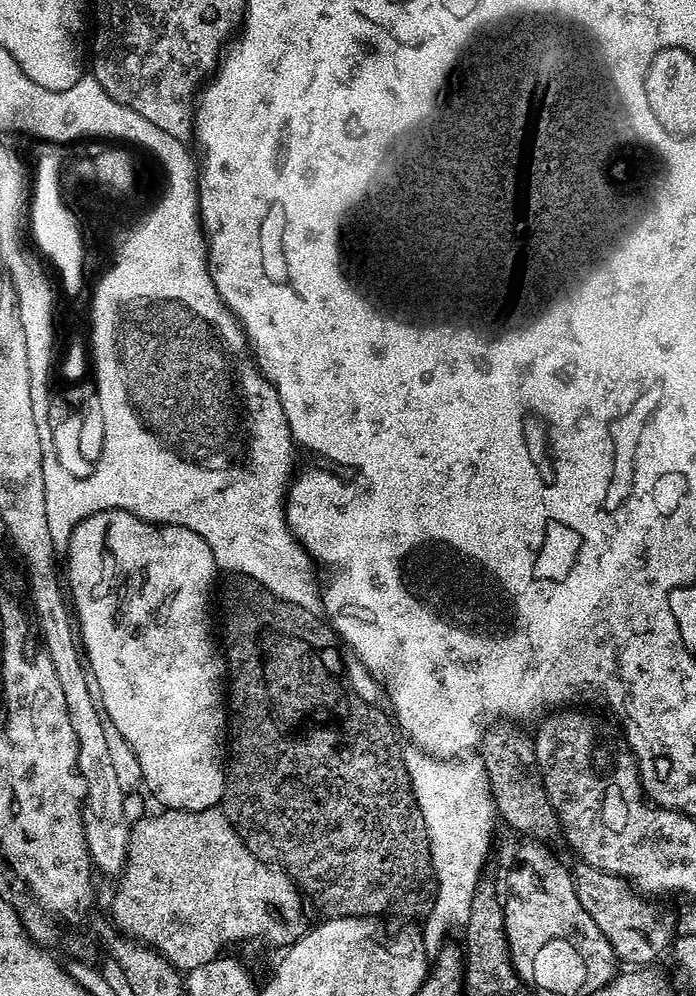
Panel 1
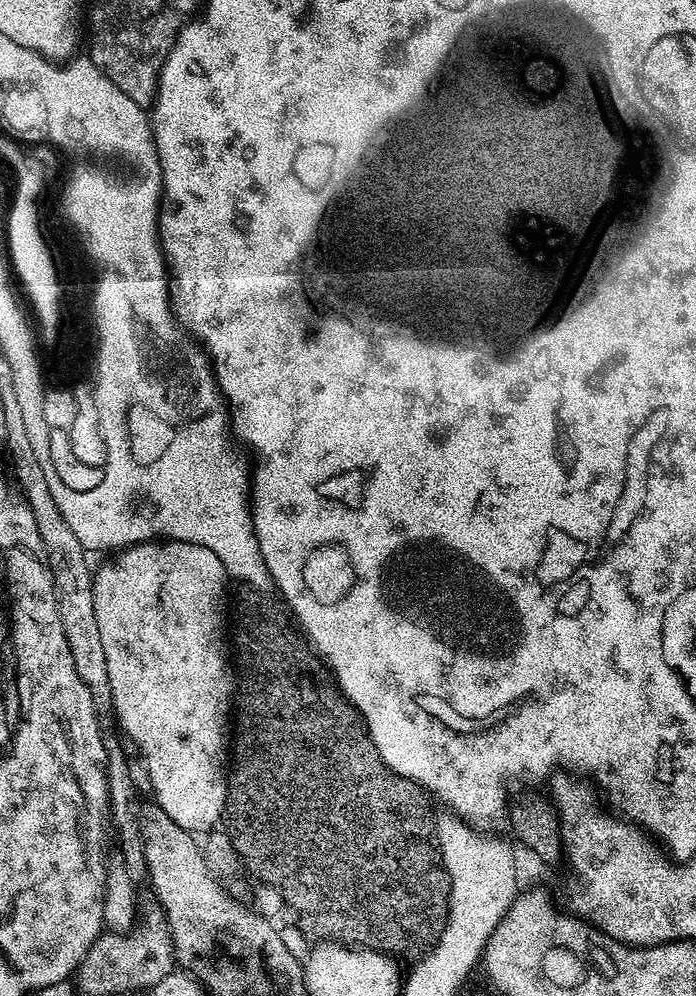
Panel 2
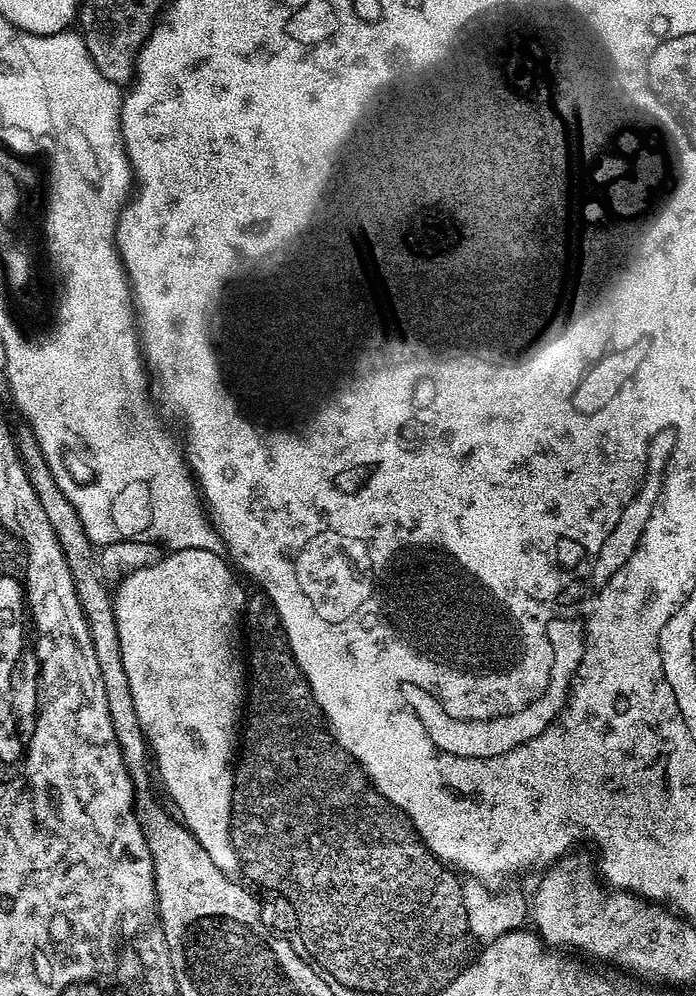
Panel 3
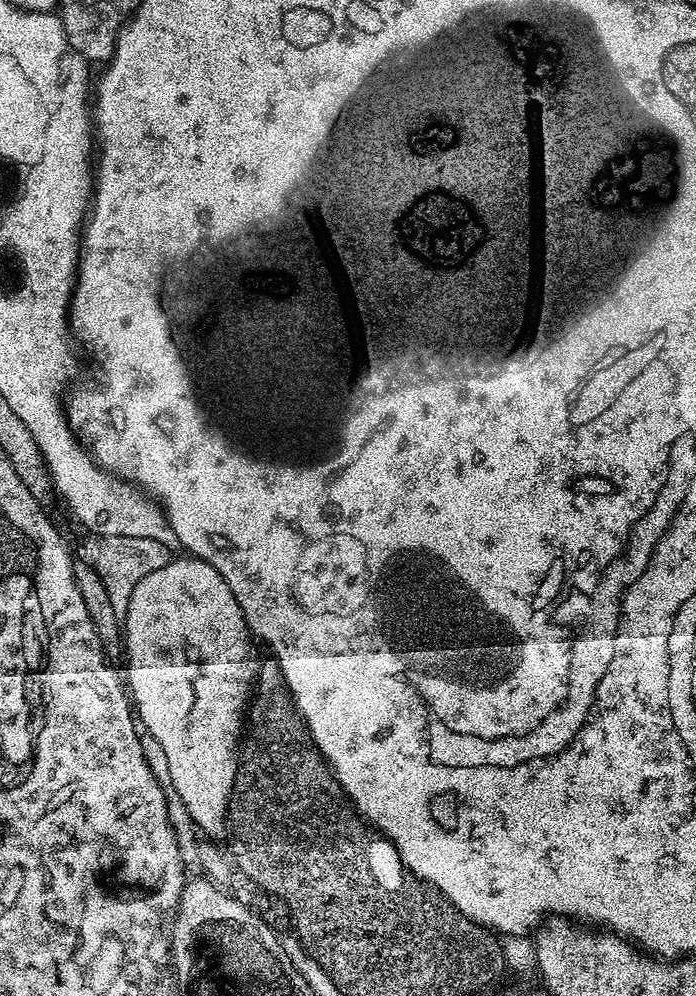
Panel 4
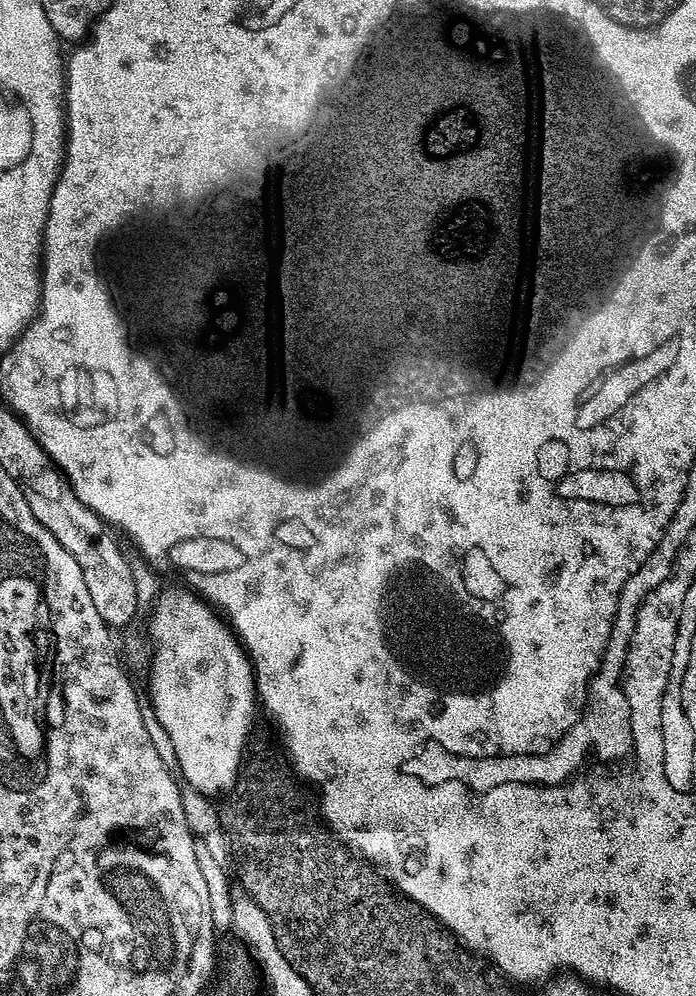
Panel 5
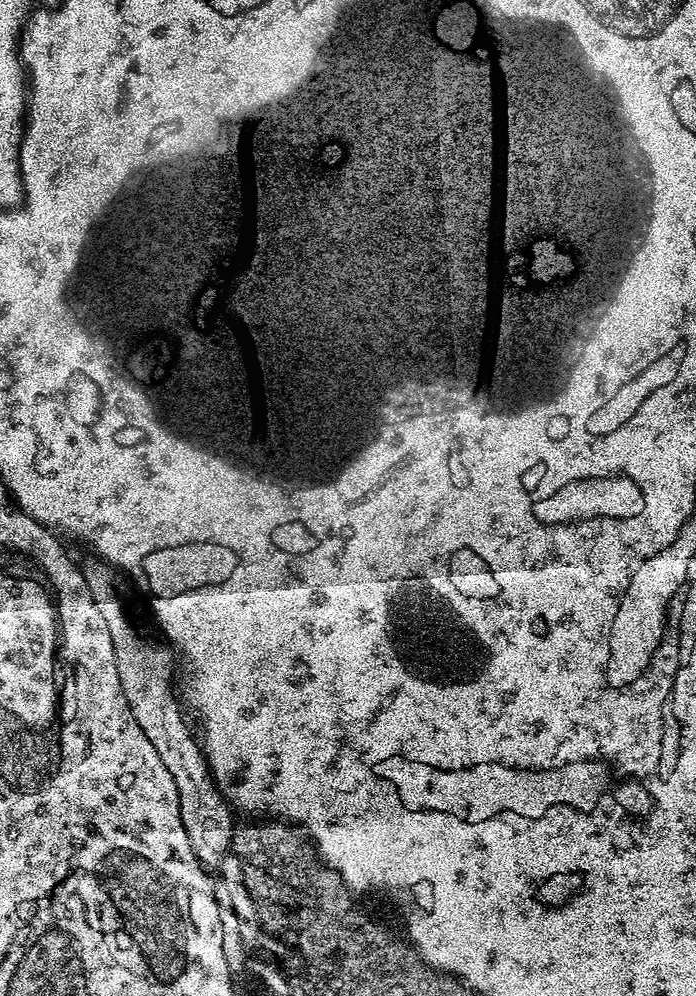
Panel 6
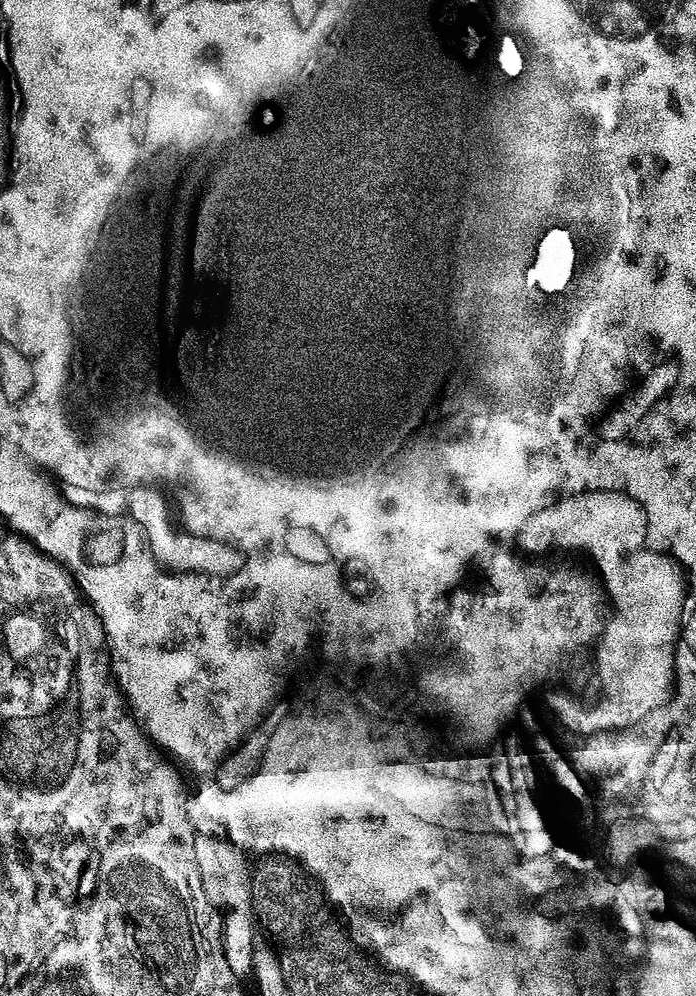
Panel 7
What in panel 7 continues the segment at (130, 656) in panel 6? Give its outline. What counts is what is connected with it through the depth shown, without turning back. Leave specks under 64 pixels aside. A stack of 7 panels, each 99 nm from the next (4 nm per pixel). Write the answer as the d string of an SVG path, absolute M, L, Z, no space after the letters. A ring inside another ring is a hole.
M196 836L192 849L198 862L198 878L202 878L202 890L206 890L206 898L222 912L222 935L224 937L224 953L227 965L235 977L248 976L252 973L252 962L254 960L254 931L256 930L255 913L249 914L248 922L234 922L234 910L230 904L251 904L251 890L249 888L249 873L244 872L240 864L236 864L238 849L231 844L227 838L215 840L212 836Z

